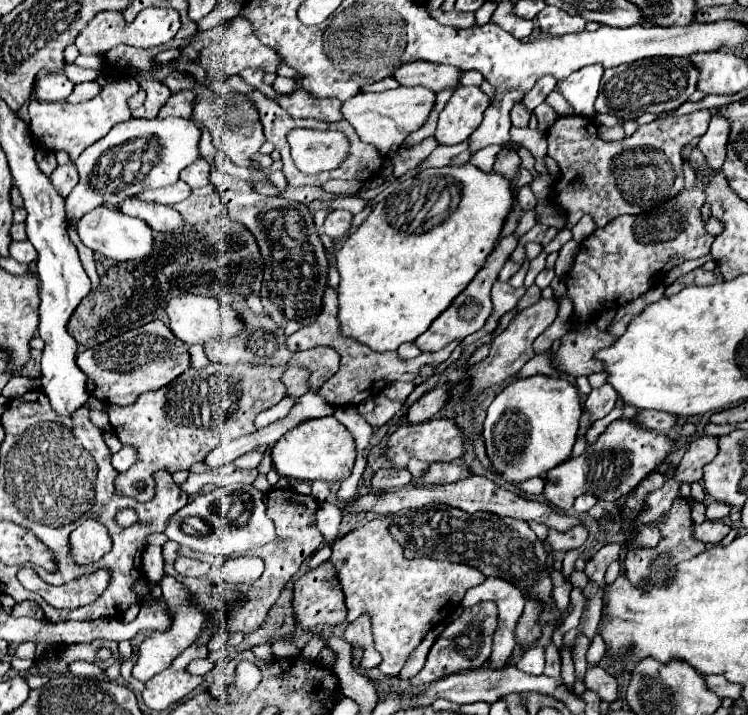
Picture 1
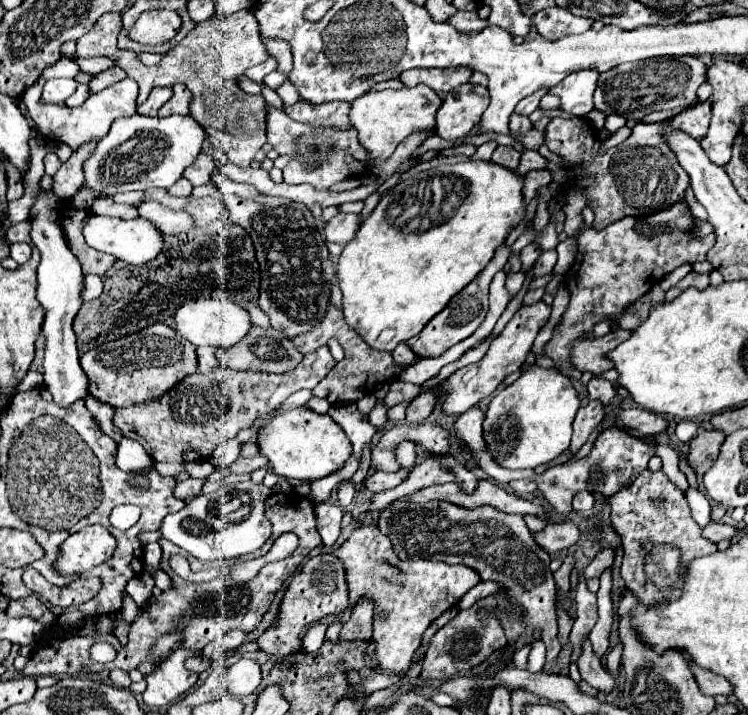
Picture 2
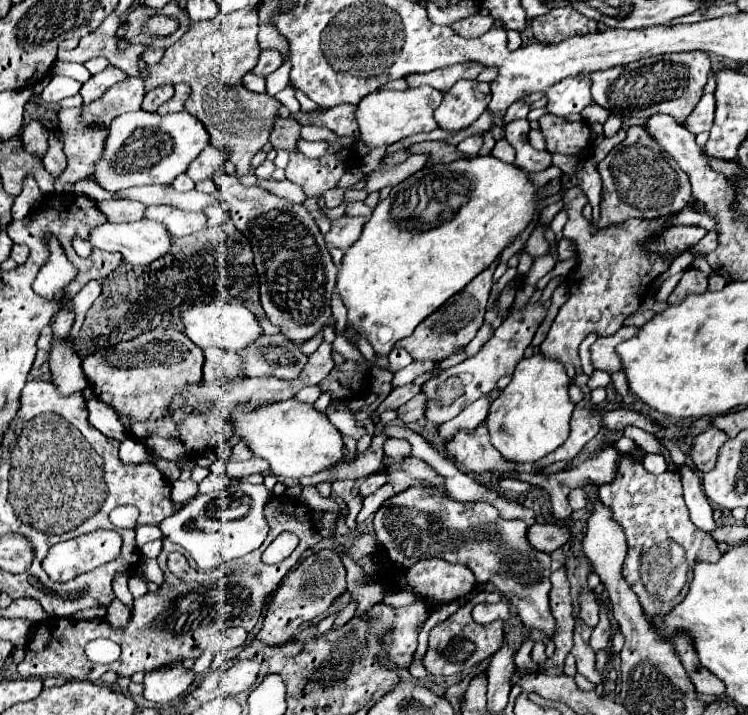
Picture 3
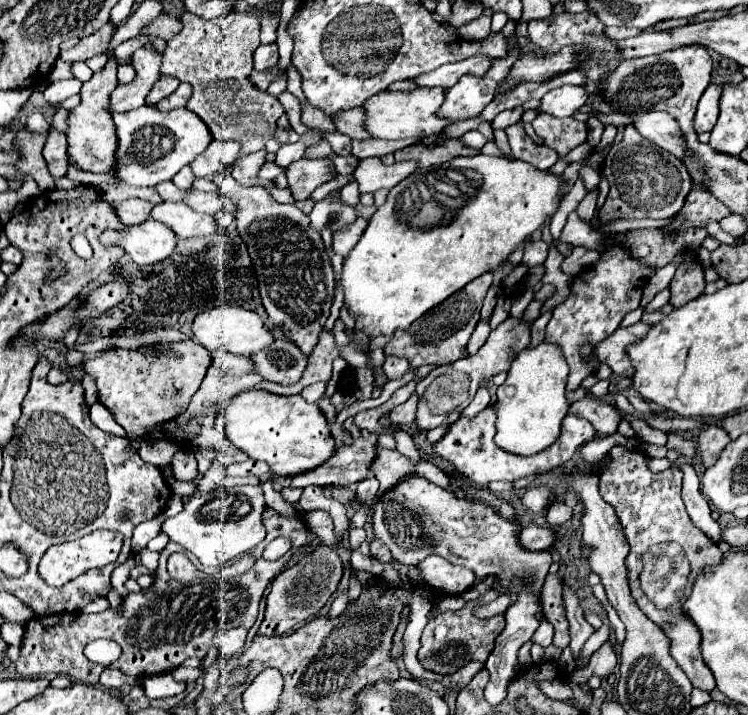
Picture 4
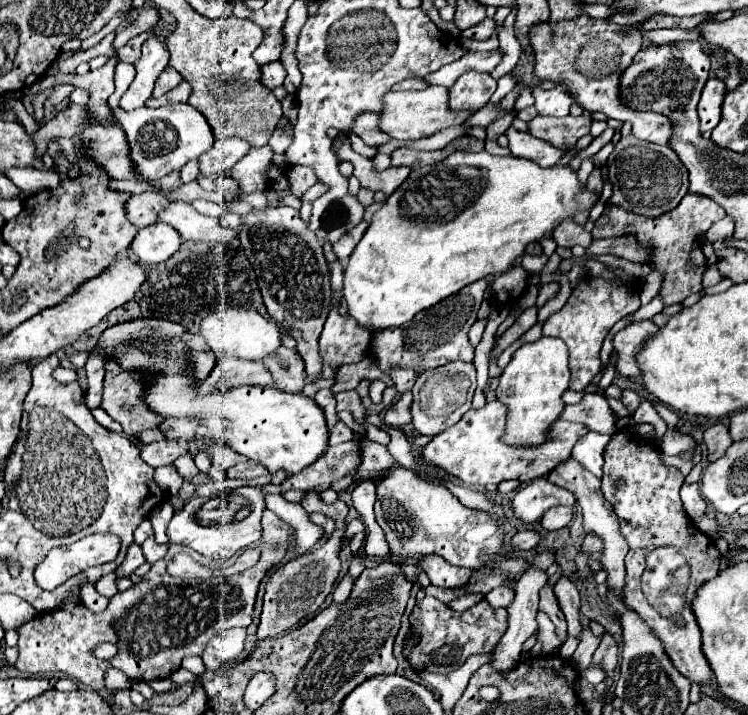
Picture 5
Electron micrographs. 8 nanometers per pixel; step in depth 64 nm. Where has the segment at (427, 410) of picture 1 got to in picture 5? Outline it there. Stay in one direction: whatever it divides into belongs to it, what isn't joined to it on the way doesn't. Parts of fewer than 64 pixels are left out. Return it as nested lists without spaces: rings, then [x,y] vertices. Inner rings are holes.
[[[404,394],[394,406],[390,406],[384,414],[384,424],[390,428],[402,428],[406,426],[412,418],[410,418],[410,404],[412,404],[412,394]]]

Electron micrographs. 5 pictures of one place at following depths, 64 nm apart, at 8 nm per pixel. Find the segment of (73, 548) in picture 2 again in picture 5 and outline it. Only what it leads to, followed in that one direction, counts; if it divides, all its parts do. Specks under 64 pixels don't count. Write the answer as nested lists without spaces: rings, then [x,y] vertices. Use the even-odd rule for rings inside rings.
[[[96,534],[86,536],[68,546],[60,546],[48,552],[48,556],[38,564],[34,580],[44,590],[54,590],[70,576],[80,574],[90,566],[98,566],[116,558],[120,550],[118,536]]]

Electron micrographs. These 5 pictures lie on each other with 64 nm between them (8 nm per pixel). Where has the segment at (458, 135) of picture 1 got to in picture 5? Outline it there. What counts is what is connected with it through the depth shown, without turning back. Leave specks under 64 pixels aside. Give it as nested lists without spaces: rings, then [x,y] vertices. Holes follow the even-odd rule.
[[[464,72],[450,88],[450,108],[478,110],[496,90],[496,80],[486,72]]]

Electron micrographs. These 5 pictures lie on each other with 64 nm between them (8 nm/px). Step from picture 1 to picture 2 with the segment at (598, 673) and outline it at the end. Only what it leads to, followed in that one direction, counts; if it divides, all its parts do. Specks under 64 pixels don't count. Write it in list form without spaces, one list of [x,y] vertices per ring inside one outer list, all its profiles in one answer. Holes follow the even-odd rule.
[[[584,640],[582,644],[582,652],[578,658],[578,670],[580,670],[582,680],[586,680],[590,686],[602,692],[610,692],[614,688],[614,678],[604,670],[600,658],[592,652],[592,646],[588,640]]]

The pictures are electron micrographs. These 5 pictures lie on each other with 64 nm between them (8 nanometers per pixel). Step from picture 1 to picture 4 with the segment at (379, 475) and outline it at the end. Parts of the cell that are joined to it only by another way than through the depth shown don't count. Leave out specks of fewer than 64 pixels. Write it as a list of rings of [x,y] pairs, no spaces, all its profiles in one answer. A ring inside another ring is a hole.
[[[368,476],[368,478],[364,478],[362,482],[358,482],[356,496],[358,496],[360,504],[368,508],[368,514],[372,514],[372,504],[374,504],[376,492],[378,492],[378,480],[376,480],[374,476]]]

